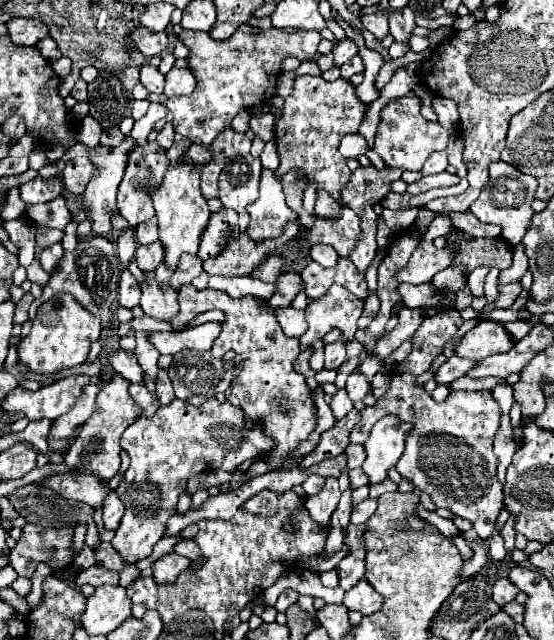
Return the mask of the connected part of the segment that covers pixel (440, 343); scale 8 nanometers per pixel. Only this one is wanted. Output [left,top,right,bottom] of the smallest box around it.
[350,308,504,538]

